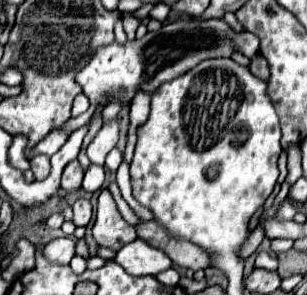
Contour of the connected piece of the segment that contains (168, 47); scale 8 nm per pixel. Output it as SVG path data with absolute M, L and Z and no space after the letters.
M178 19L172 23L164 23L160 31L146 33L142 39L136 39L136 43L126 41L124 45L112 43L96 51L92 61L78 73L78 83L82 85L82 91L90 99L90 109L80 117L74 119L72 125L78 129L86 119L90 119L90 111L94 111L94 99L102 99L102 103L108 101L108 95L124 87L126 97L132 99L134 91L154 91L158 83L170 81L184 71L190 71L204 59L212 57L232 57L232 53L238 51L246 57L254 57L260 51L260 39L252 31L236 31L232 29L224 19Z

